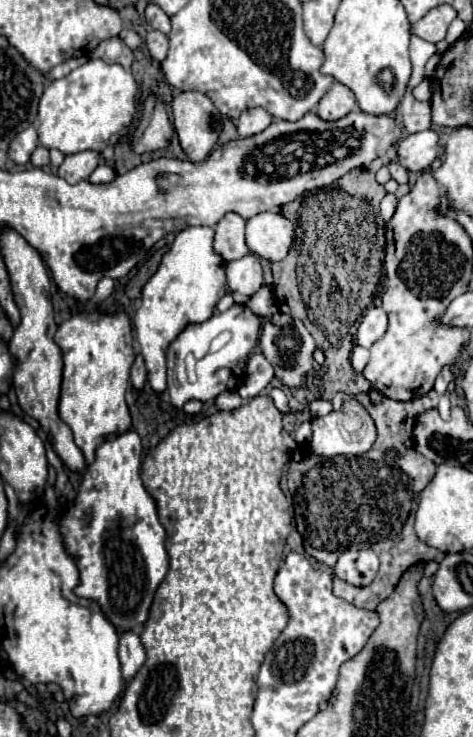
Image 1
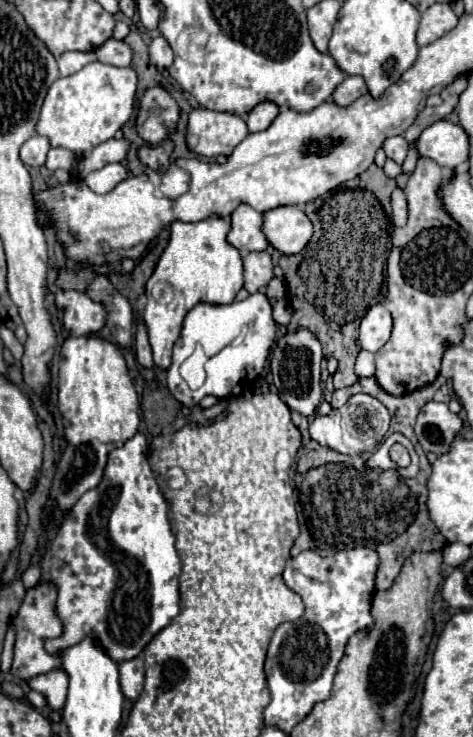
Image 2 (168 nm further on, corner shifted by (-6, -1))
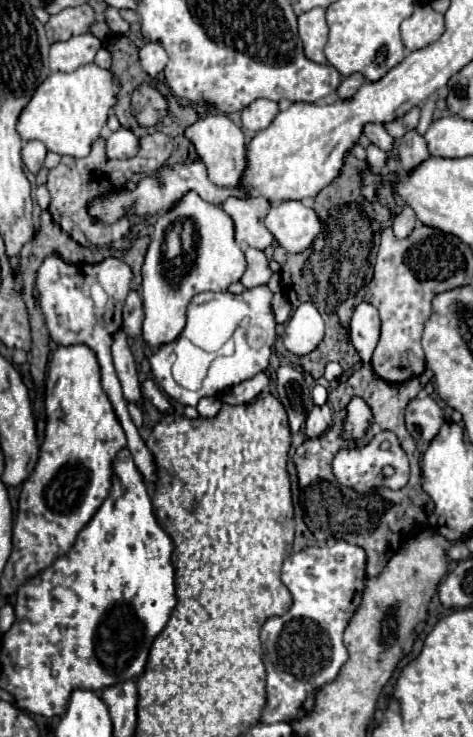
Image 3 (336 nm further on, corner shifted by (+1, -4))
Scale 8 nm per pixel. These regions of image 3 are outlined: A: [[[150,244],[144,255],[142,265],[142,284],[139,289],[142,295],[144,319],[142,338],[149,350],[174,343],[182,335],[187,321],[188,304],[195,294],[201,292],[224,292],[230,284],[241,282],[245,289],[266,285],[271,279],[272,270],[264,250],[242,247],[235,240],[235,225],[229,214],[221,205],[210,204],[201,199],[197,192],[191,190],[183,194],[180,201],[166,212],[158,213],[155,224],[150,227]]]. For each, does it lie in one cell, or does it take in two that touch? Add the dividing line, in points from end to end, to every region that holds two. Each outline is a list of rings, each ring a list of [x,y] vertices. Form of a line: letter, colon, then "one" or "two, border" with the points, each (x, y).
A: two, border (243, 248), (246, 266), (240, 281)

